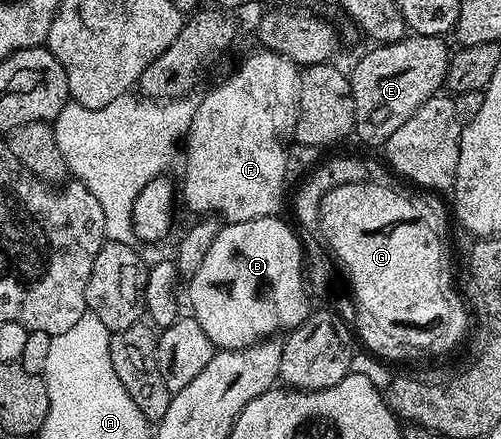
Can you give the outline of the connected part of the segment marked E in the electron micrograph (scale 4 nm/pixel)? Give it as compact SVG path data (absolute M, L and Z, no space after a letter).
M411 33L398 42L388 42L375 45L354 66L354 71L349 71L350 87L352 88L352 100L354 101L354 134L362 142L370 146L381 147L412 116L417 110L435 97L443 89L450 63L451 47L445 46L442 38L433 38L423 34Z

